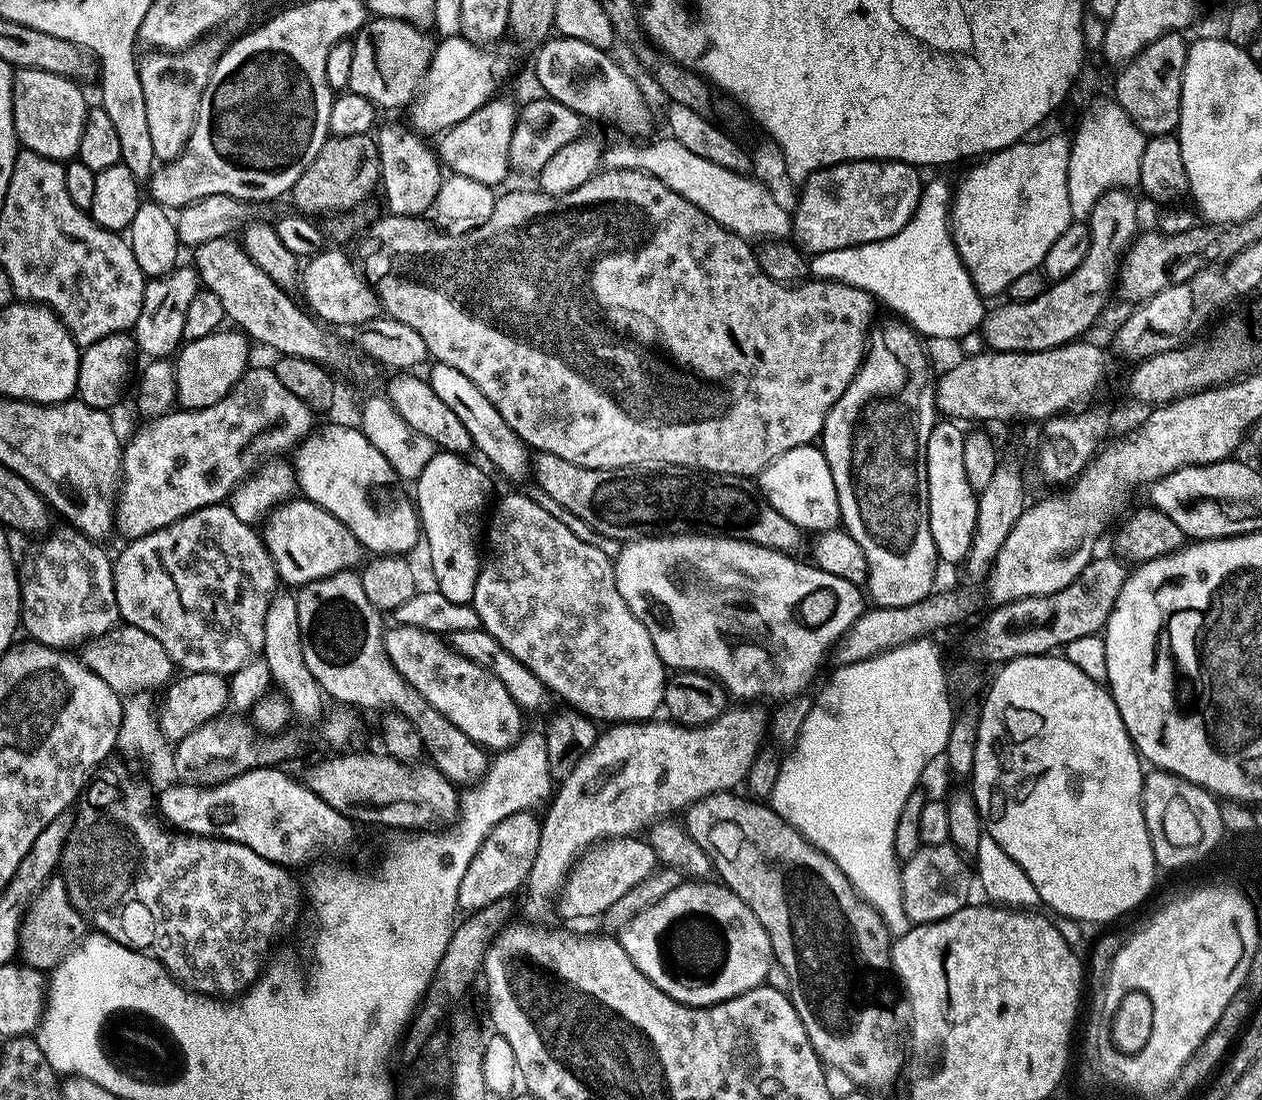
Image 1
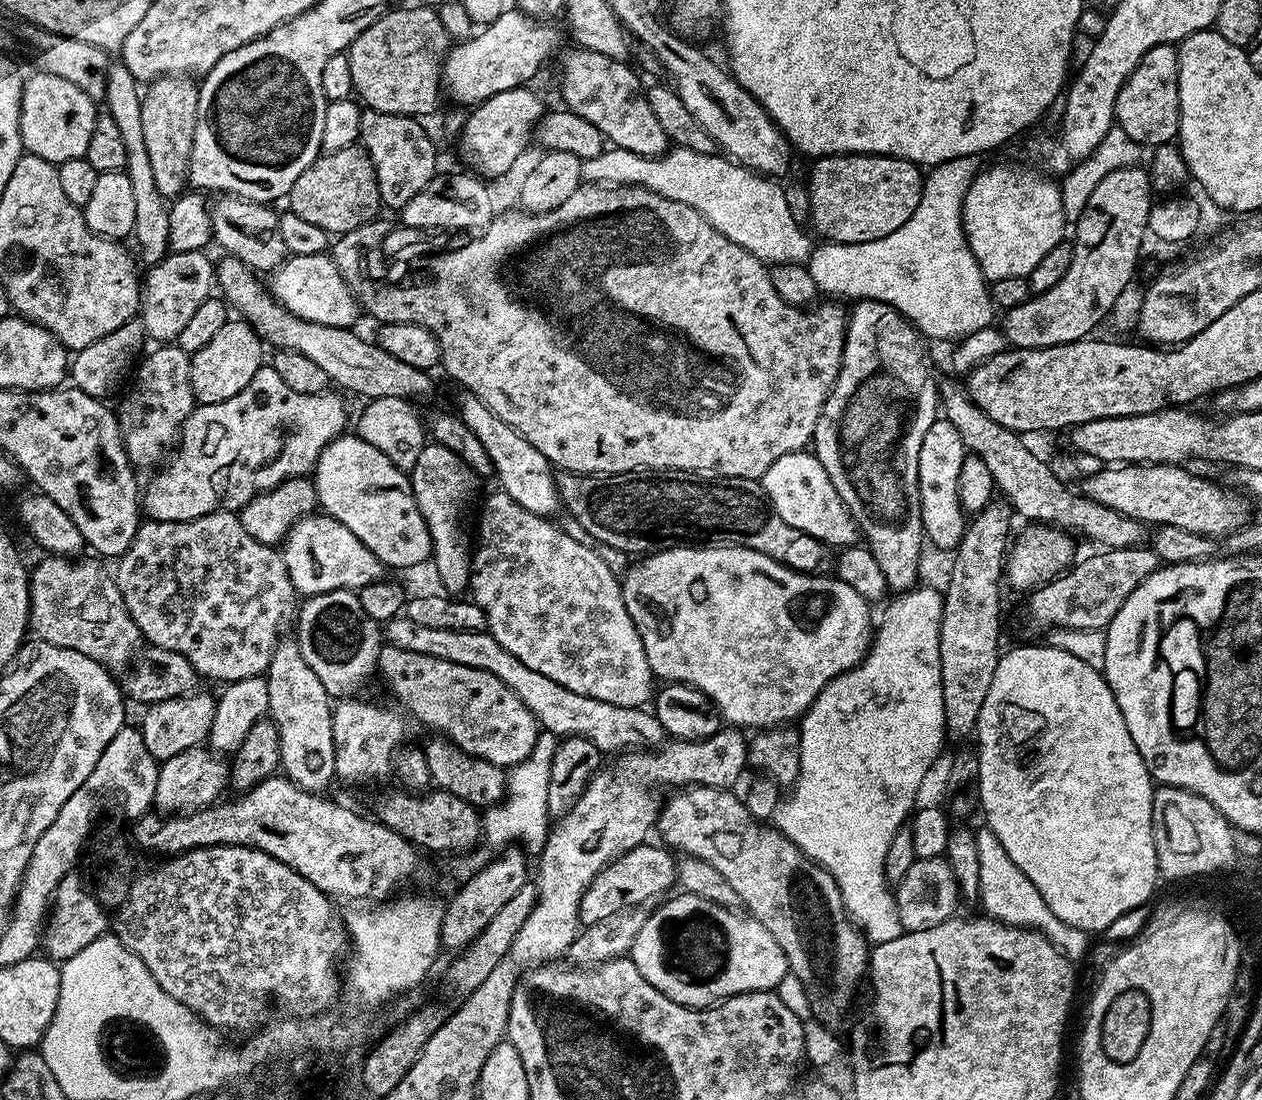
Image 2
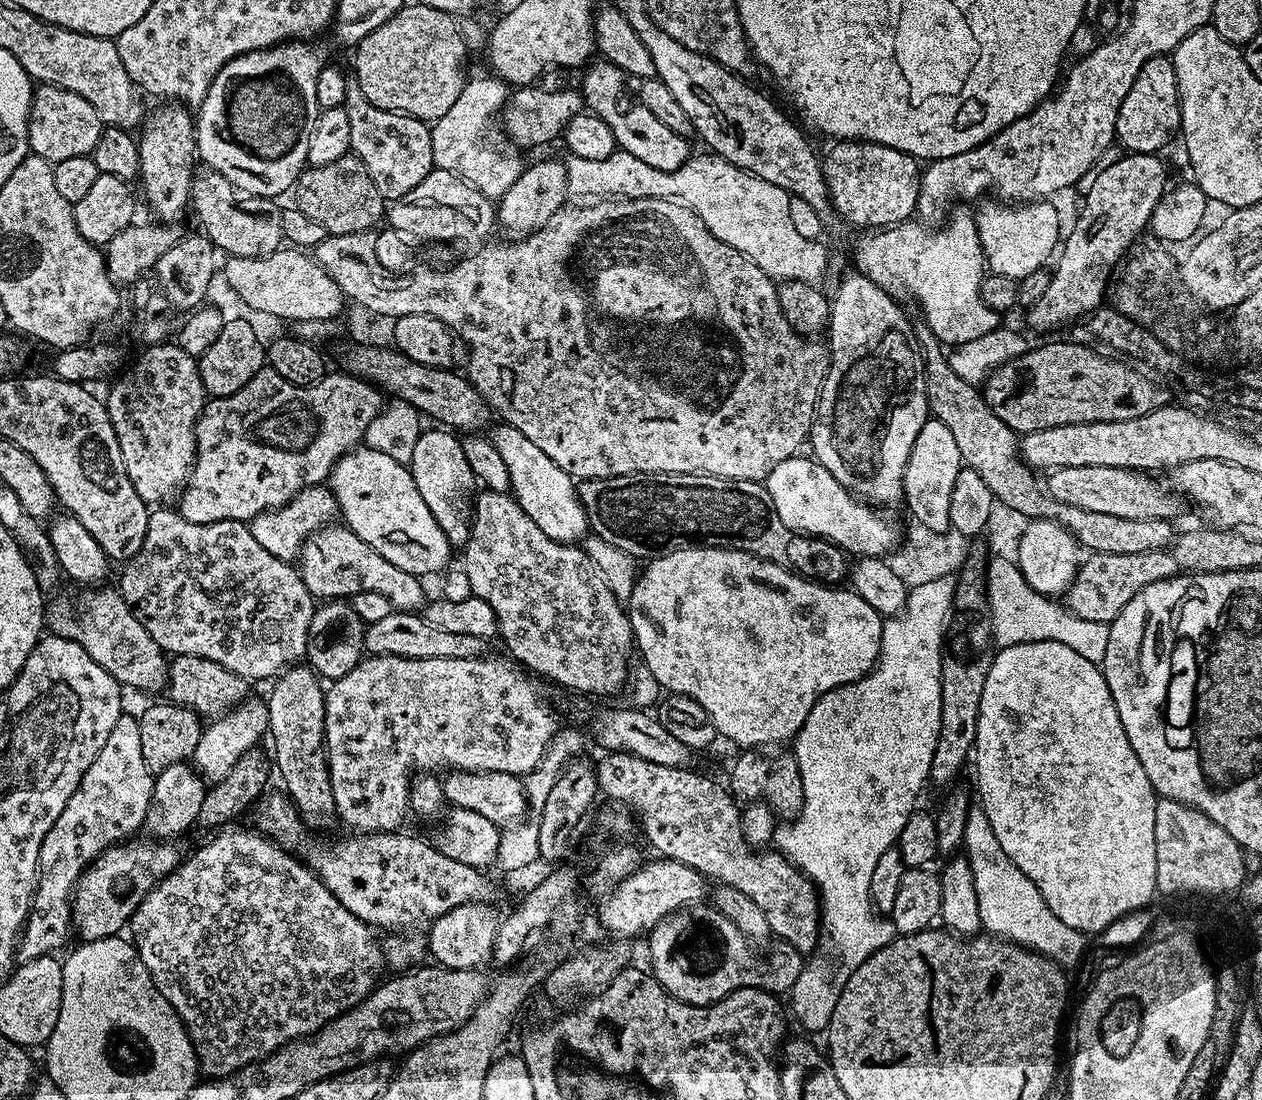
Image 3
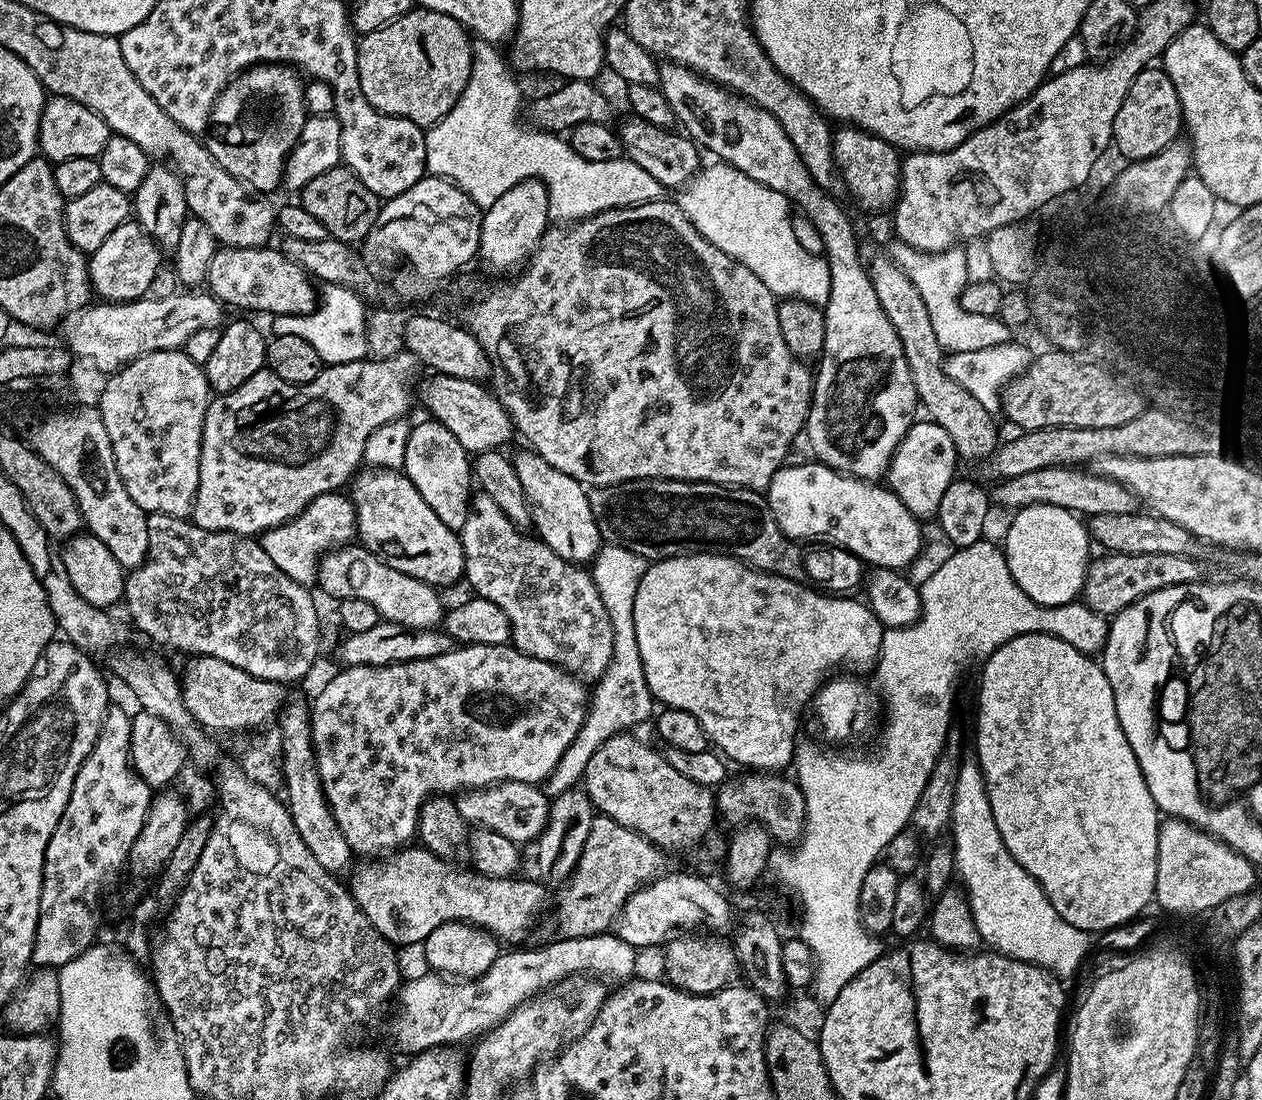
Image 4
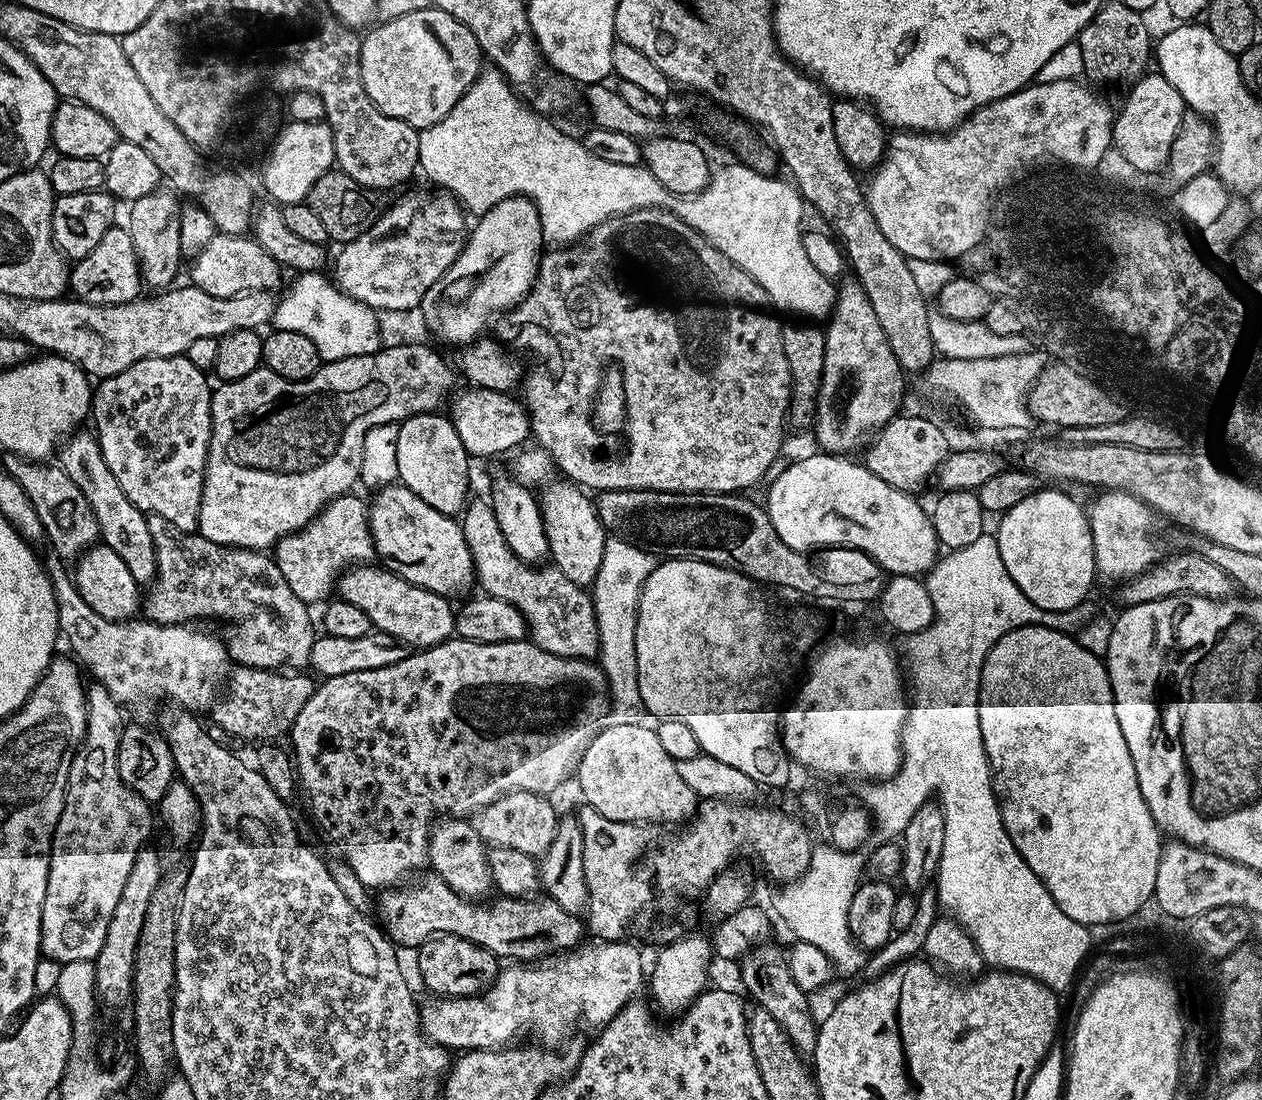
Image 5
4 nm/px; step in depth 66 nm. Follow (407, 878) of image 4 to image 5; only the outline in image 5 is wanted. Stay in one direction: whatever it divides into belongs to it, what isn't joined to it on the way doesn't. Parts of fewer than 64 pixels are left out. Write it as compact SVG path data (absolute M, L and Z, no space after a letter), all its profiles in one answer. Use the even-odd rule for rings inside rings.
M427 875L408 882L413 884L405 883L379 893L379 923L393 945L401 949L419 949L433 936L457 936L482 946L504 962L540 962L577 947L585 939L585 921L562 910L558 902L543 894L535 898L500 896L493 904L484 904L488 902L464 899L450 890L440 876Z

